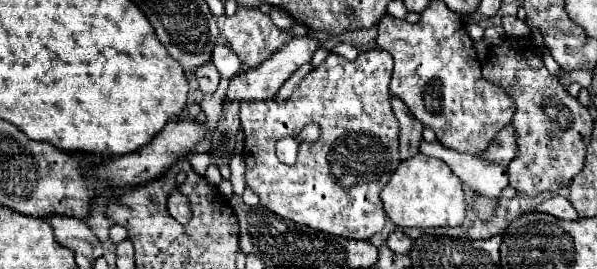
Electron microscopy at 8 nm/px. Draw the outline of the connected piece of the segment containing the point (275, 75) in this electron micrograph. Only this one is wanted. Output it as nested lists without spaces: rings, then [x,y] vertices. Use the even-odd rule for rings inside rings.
[[[299,36],[299,38],[293,38],[291,42],[287,42],[285,46],[281,46],[281,50],[277,50],[273,54],[273,58],[261,62],[261,66],[255,66],[253,70],[247,70],[245,74],[239,74],[235,78],[231,78],[231,84],[229,84],[229,90],[227,90],[227,96],[229,100],[271,100],[277,96],[279,88],[291,78],[291,74],[303,66],[305,62],[309,62],[315,54],[315,50],[319,48],[319,40],[313,38],[313,36]]]

